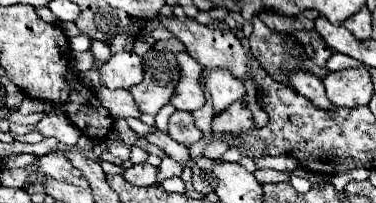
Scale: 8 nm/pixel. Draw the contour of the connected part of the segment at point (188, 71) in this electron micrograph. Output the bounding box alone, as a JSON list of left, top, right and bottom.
[171,52,205,112]

